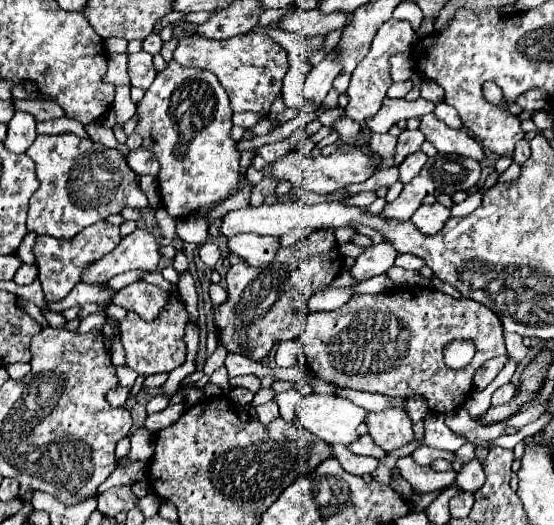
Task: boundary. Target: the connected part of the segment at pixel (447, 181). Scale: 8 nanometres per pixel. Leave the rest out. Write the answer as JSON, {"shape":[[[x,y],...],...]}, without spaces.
{"shape":[[[437,153],[435,157],[429,157],[427,163],[423,165],[421,173],[411,181],[411,183],[405,183],[401,195],[387,203],[385,209],[383,209],[383,217],[387,219],[409,219],[417,207],[421,205],[421,201],[425,199],[425,195],[439,195],[439,193],[445,193],[445,195],[453,195],[457,191],[467,191],[471,189],[473,185],[477,185],[479,181],[479,175],[481,175],[481,167],[477,161],[471,161],[467,157],[457,157],[457,155],[443,155],[443,153]]]}

